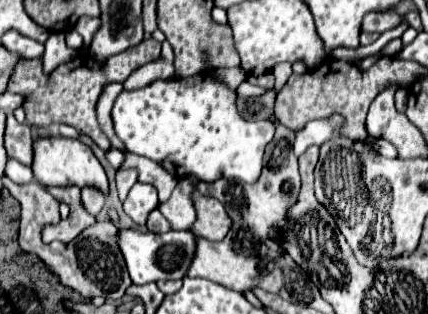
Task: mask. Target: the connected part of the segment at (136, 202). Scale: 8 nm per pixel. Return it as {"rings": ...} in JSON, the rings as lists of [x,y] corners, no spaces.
{"rings":[[[136,182],[124,202],[124,212],[138,224],[146,226],[148,214],[158,208],[158,190],[152,184]]]}

